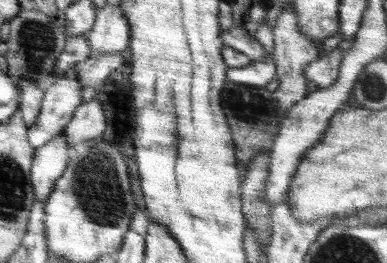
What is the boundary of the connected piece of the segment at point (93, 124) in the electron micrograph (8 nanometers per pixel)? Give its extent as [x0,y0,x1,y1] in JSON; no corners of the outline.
[64,99,106,146]

